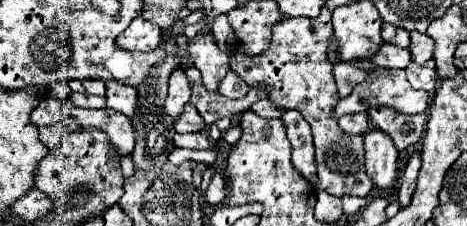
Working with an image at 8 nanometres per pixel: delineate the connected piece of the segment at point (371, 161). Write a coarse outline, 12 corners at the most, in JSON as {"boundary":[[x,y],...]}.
{"boundary":[[381,130],[365,134],[367,176],[387,188],[397,176],[395,144]]}

